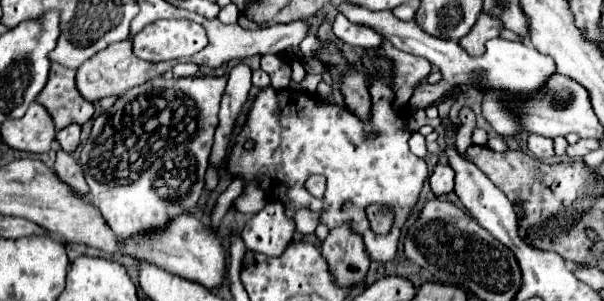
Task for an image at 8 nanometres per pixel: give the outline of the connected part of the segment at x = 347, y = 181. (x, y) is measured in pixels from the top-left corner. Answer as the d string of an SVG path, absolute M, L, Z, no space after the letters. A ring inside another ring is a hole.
M368 50L364 66L370 70L374 84L370 86L372 96L372 118L362 122L348 108L340 104L320 102L316 96L292 90L274 90L272 86L260 90L256 96L246 126L238 136L236 146L228 158L228 170L248 180L260 176L262 190L274 198L286 202L286 214L294 218L294 212L302 206L320 214L320 222L328 228L348 222L356 232L364 236L366 252L376 262L388 262L396 256L398 236L412 204L418 200L424 180L428 178L428 168L422 158L414 156L408 148L410 132L404 130L404 114L396 114L392 108L394 92L384 74L390 74L390 62L374 56ZM368 132L378 132L376 138L366 138ZM252 138L254 148L248 152L242 148L244 140ZM312 174L322 174L326 178L326 192L322 198L314 198L306 190L306 180ZM380 204L394 212L394 222L388 234L374 234L366 218L366 206Z

